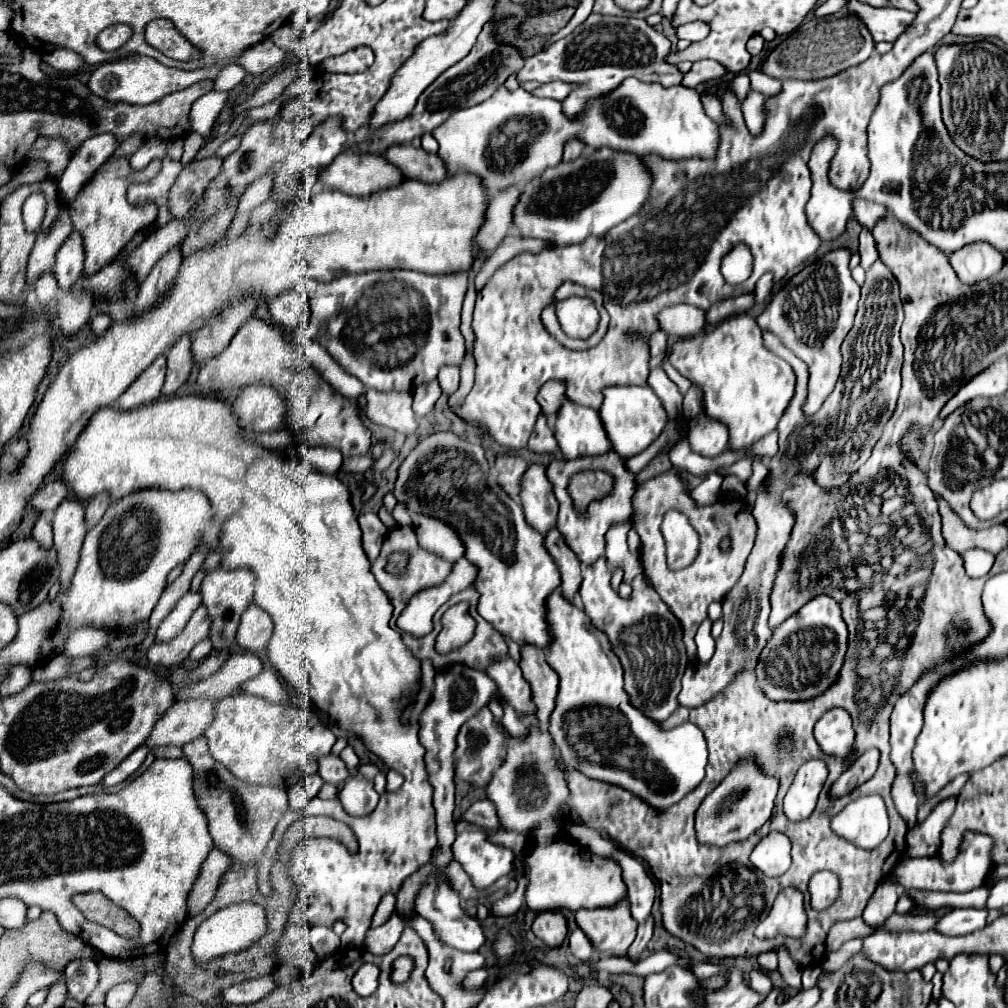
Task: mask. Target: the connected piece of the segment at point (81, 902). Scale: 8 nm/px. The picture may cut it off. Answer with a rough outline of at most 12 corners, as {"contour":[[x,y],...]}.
{"contour":[[80,893],[78,909],[94,909],[96,923],[126,939],[140,923],[102,893]]}

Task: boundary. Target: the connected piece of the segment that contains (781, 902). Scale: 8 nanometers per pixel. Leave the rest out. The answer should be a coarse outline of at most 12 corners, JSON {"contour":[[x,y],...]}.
{"contour":[[782,889],[756,937],[802,937],[804,896]]}

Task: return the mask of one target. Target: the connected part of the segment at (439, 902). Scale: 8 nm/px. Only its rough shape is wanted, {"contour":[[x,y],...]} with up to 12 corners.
{"contour":[[440,873],[418,893],[416,913],[444,945],[472,953],[484,943]]}

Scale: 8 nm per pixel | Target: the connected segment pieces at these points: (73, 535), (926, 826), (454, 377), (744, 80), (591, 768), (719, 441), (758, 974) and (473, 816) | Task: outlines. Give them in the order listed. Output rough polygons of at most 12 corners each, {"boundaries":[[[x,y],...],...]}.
{"boundaries":[[[64,499],[52,519],[66,589],[84,543],[84,503]],[[942,799],[906,833],[910,856],[938,853],[940,833],[956,807]],[[442,367],[438,383],[446,395],[460,385],[460,369]],[[746,73],[734,75],[724,87],[736,93],[738,101],[746,99],[750,79]],[[559,589],[546,661],[562,759],[654,809],[704,779],[692,723],[628,701],[590,617]],[[706,413],[690,421],[692,451],[716,457],[730,449],[726,425]],[[764,969],[750,971],[750,987],[770,993],[772,983]],[[488,799],[470,805],[460,821],[500,829],[496,807]]]}

